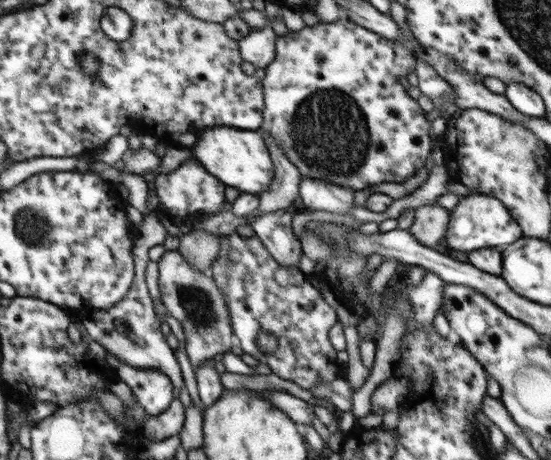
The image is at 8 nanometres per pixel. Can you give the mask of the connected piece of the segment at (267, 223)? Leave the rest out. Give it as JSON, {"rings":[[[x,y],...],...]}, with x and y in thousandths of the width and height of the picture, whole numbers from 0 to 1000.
{"rings":[[[499,457],[466,465],[454,483],[483,543],[512,578],[537,578],[550,548],[543,520],[530,507],[532,457]]]}

